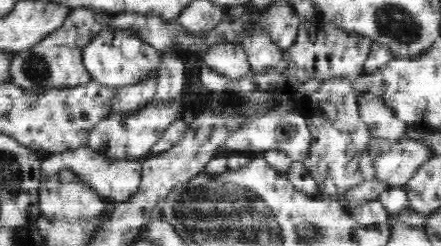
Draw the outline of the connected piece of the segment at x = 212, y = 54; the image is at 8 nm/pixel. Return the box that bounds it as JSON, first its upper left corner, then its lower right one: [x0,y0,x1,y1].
[200,40,250,78]

